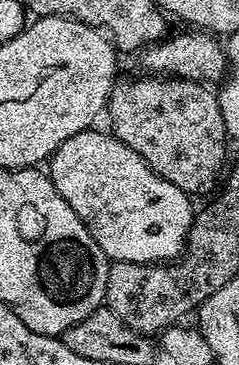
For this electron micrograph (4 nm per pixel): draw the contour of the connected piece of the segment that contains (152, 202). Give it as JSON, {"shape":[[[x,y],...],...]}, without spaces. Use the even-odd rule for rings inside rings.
{"shape":[[[90,128],[84,130],[75,136],[71,136],[67,140],[63,140],[63,144],[59,144],[59,148],[47,162],[49,179],[55,184],[59,196],[63,196],[63,200],[67,200],[67,204],[71,204],[75,216],[79,216],[79,220],[83,220],[83,224],[91,232],[91,236],[99,244],[99,248],[103,248],[106,258],[113,262],[147,262],[150,264],[168,263],[170,260],[173,260],[168,260],[168,258],[175,257],[180,250],[182,253],[187,246],[189,229],[193,227],[195,221],[195,206],[192,206],[192,204],[189,203],[190,195],[186,193],[186,191],[180,190],[175,184],[163,180],[163,176],[159,176],[155,173],[155,171],[153,171],[135,151],[131,148],[127,148],[127,144],[123,144],[117,138],[114,138],[112,133],[105,131],[104,134],[103,131],[97,129],[98,128]]]}

